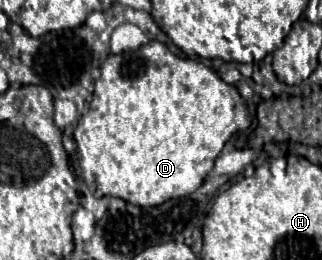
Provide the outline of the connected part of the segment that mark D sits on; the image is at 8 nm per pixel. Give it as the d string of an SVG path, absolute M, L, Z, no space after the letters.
M150 40L134 52L110 54L100 70L102 76L96 80L96 96L92 94L90 110L80 118L74 130L80 168L94 176L96 196L116 196L140 208L188 196L198 190L210 174L228 138L251 124L248 108L236 86L226 84L200 60L172 54L158 40Z

